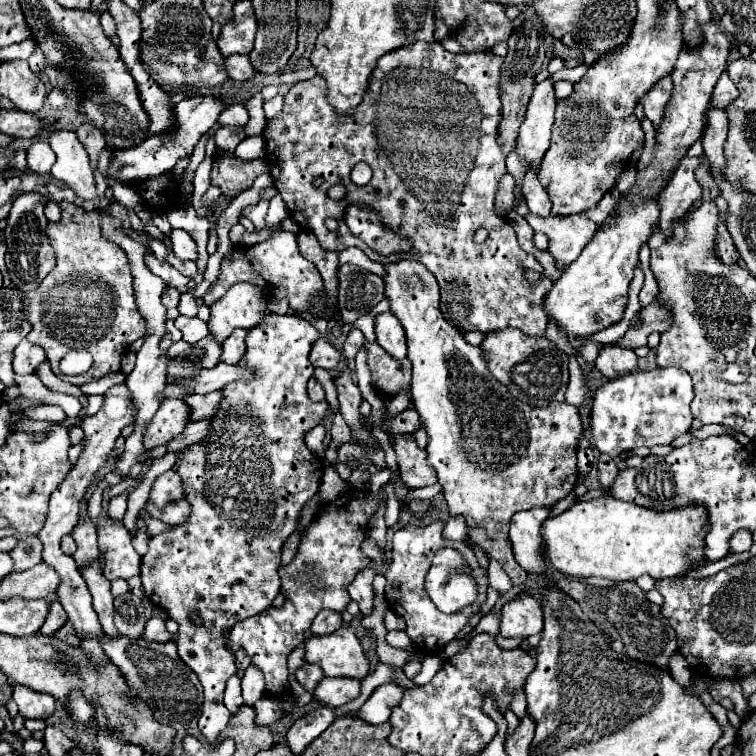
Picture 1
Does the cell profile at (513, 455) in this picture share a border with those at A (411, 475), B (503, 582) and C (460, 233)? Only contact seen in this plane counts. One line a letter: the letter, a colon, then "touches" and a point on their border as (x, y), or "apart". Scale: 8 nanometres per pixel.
A: touches (431, 465)
B: touches (503, 568)
C: touches (439, 296)

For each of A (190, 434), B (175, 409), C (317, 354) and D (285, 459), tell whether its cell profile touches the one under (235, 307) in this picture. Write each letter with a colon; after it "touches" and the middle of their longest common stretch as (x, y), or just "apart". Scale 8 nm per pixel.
A: apart
B: apart
C: apart
D: touches (256, 323)

